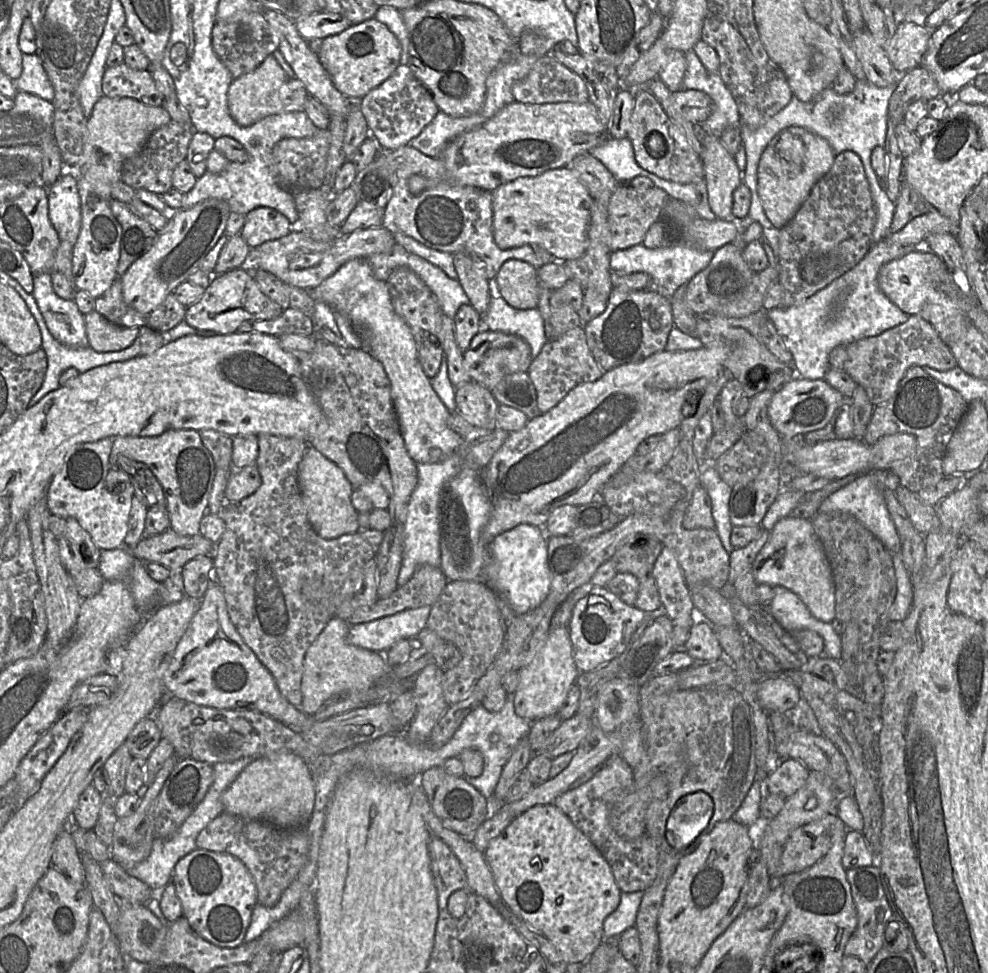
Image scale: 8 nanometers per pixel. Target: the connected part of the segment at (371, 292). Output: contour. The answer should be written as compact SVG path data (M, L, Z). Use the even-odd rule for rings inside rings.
M355 258L351 259L348 262L346 262L344 265L342 265L333 275L325 279L320 285L318 285L315 288L312 288L310 290L307 290L309 295L314 301L322 301L329 305L332 310L335 312L335 314L339 314L345 317L347 320L354 336L359 342L358 348L361 349L362 351L368 353L371 355L373 358L378 360L384 367L384 370L388 376L388 379L390 381L390 386L391 386L391 398L393 401L396 417L398 420L399 424L399 429L400 433L402 435L406 450L411 457L411 459L416 463L416 464L429 464L429 463L436 463L447 457L448 455L457 452L460 450L462 444L463 444L463 437L458 435L454 430L452 430L448 426L448 419L449 419L449 414L450 412L448 409L445 407L445 405L442 403L438 395L435 393L433 390L430 379L425 375L421 364L418 360L417 356L417 349L416 349L416 343L413 337L413 334L411 332L410 327L408 324L404 321L403 318L401 318L396 311L393 308L393 304L388 292L388 287L386 281L377 279L373 273L372 270L369 266L369 263L366 258Z

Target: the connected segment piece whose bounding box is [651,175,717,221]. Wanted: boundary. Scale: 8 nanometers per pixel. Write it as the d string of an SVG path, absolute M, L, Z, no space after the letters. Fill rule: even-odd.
M651 175L651 178L671 198L684 201L691 205L696 210L698 216L709 221L717 219L717 216L709 205L705 179L702 179L698 183L679 184L662 178L659 179L653 175Z

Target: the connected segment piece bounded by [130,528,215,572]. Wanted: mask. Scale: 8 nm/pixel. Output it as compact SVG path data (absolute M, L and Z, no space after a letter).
M169 528L159 535L143 536L130 551L143 562L155 562L168 568L170 572L180 572L195 557L212 554L214 546L200 533L181 536Z

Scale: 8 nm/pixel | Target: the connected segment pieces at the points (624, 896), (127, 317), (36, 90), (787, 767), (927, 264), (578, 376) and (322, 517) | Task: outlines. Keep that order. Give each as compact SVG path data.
M622 892L619 906L604 921L604 940L618 938L626 929L635 926L644 892Z
M117 278L111 287L95 298L94 311L109 322L122 327L147 326L148 315L144 315L126 305L122 297L122 286Z
M23 53L22 73L14 80L14 85L18 91L34 94L47 101L54 98L53 86L37 53Z
M780 760L766 777L766 788L769 793L787 799L805 785L809 774L810 770L799 760Z
M913 251L884 264L878 273L878 284L883 293L910 316L918 314L923 306L930 305L929 322L947 345L950 342L950 325L953 319L958 315L966 315L956 297L962 292L945 262L932 251Z
M577 326L554 341L547 341L532 360L527 373L535 387L540 413L555 407L573 388L598 380L605 372L595 361L586 340L583 326Z
M307 445L298 466L298 482L307 518L320 537L329 540L360 530L358 512L351 503L355 487L340 467L312 446Z

